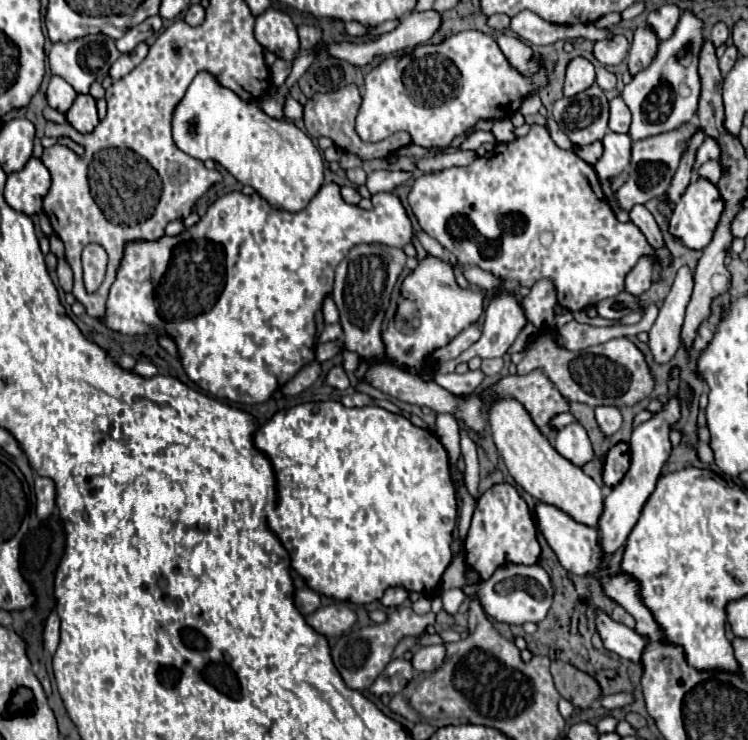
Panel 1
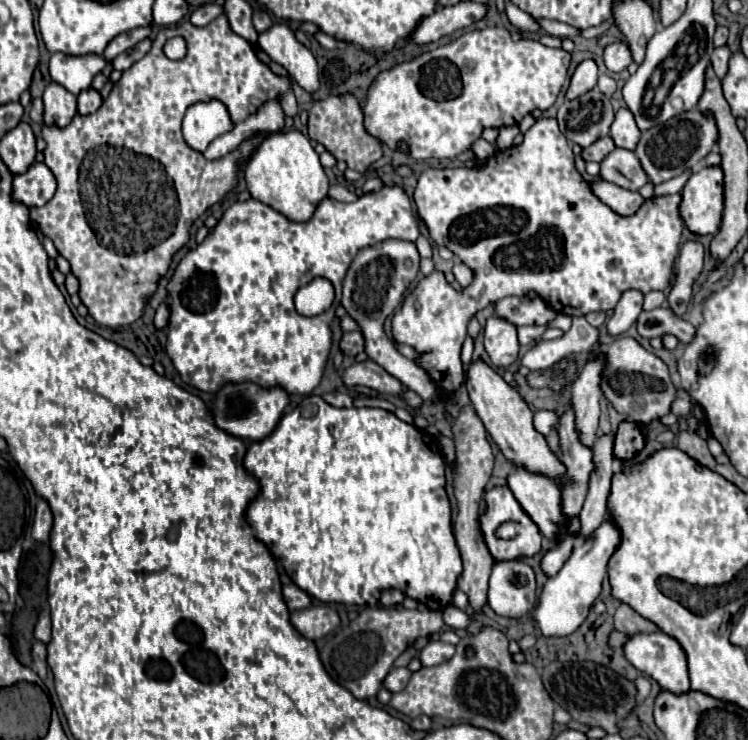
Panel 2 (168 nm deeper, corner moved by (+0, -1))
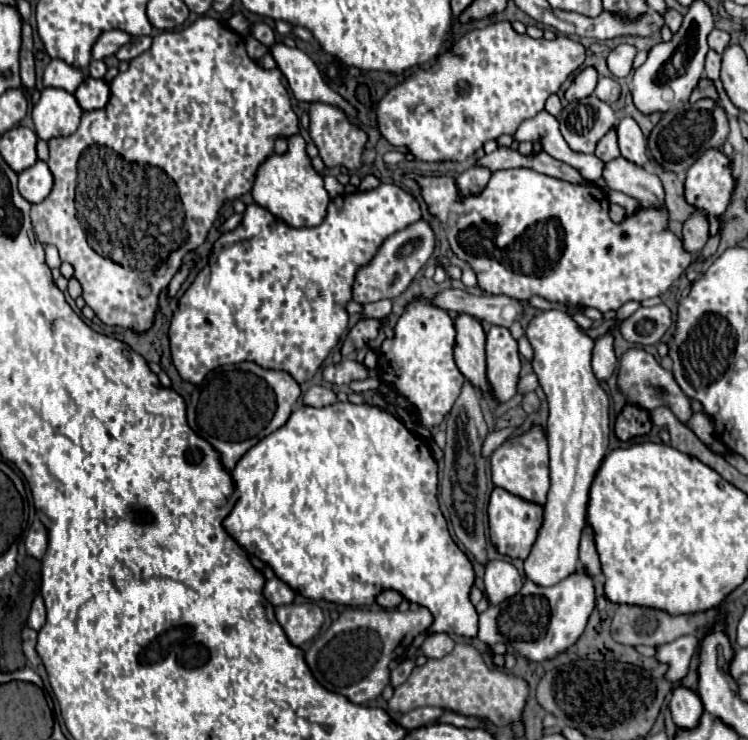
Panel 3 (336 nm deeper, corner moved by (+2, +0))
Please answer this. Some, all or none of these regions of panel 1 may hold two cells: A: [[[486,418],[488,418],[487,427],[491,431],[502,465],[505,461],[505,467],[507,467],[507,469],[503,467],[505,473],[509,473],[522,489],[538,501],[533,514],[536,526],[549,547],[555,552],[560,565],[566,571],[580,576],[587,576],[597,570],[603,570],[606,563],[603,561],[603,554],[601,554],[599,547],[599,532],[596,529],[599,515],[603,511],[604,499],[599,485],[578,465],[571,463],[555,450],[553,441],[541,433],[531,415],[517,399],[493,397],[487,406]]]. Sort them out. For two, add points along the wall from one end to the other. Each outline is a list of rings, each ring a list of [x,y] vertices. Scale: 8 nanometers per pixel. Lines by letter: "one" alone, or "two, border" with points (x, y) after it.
A: two, border (538, 502), (554, 504), (563, 511), (568, 512), (579, 522), (595, 528)

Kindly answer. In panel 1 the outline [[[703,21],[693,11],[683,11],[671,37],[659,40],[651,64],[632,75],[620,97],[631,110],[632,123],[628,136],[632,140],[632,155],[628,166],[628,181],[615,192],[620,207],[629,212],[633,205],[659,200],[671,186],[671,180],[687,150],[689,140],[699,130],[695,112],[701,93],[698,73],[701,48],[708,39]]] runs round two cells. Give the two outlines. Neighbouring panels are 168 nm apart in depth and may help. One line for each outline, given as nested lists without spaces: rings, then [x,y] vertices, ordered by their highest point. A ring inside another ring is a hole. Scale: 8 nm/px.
[[[683,11],[671,37],[659,40],[651,64],[632,75],[631,83],[625,85],[620,97],[631,110],[632,123],[628,136],[632,142],[671,132],[687,122],[695,121],[702,89],[698,65],[701,48],[708,39],[703,28],[703,21],[693,11]]]
[[[695,121],[687,122],[671,132],[659,133],[643,140],[632,142],[631,161],[628,166],[628,181],[615,192],[620,207],[629,212],[633,205],[645,204],[651,199],[659,200],[671,186],[671,180],[687,150],[689,140],[699,130]]]

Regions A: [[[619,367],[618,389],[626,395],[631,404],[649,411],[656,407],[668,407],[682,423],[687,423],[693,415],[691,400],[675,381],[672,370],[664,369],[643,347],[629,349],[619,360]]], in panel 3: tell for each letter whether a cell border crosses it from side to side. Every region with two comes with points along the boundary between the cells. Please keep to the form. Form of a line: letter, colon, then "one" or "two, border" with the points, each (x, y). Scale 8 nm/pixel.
A: one

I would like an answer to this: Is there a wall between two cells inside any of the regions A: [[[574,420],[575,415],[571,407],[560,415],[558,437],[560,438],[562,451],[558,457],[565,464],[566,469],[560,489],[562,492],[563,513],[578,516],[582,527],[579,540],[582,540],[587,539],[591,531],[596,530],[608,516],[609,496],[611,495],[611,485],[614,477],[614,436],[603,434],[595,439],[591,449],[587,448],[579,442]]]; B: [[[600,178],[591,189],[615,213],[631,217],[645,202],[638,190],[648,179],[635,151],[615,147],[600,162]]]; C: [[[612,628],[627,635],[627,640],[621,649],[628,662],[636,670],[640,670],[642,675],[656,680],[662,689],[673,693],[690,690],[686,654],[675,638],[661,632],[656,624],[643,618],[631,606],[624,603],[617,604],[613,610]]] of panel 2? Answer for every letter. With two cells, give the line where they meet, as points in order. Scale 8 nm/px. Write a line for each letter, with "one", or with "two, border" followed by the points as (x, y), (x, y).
A: two, border (591, 449), (593, 467), (587, 478), (587, 488), (578, 515)
B: two, border (601, 179), (610, 181), (623, 188), (637, 191)
C: two, border (658, 630), (642, 632), (627, 635)

